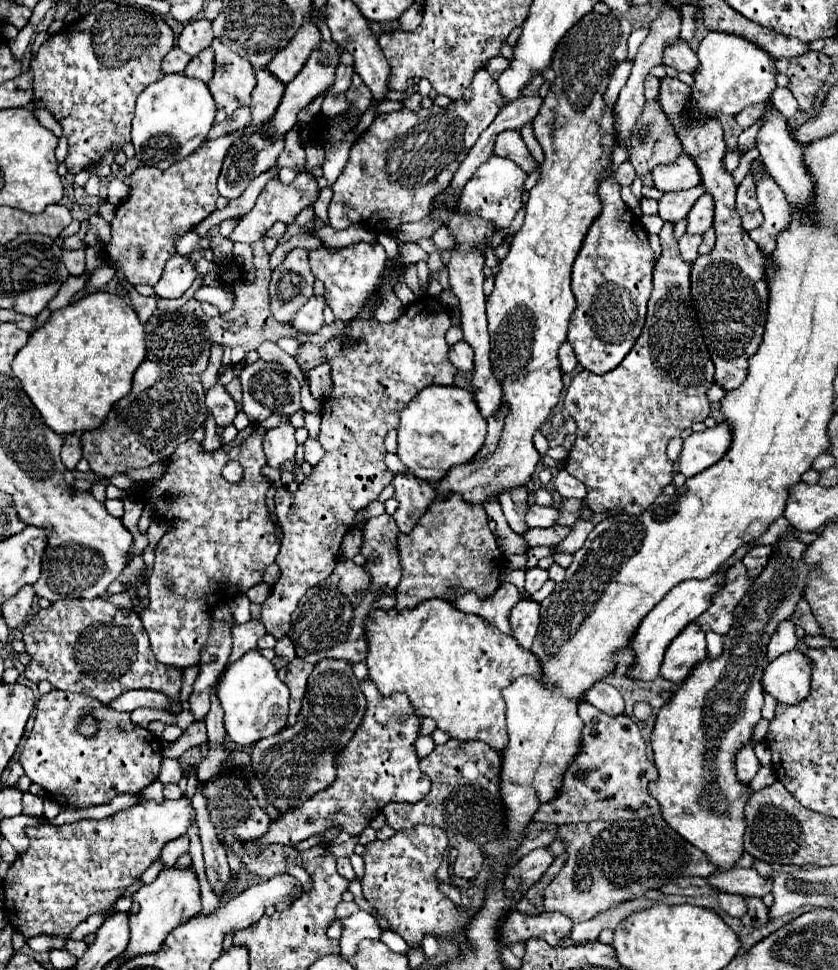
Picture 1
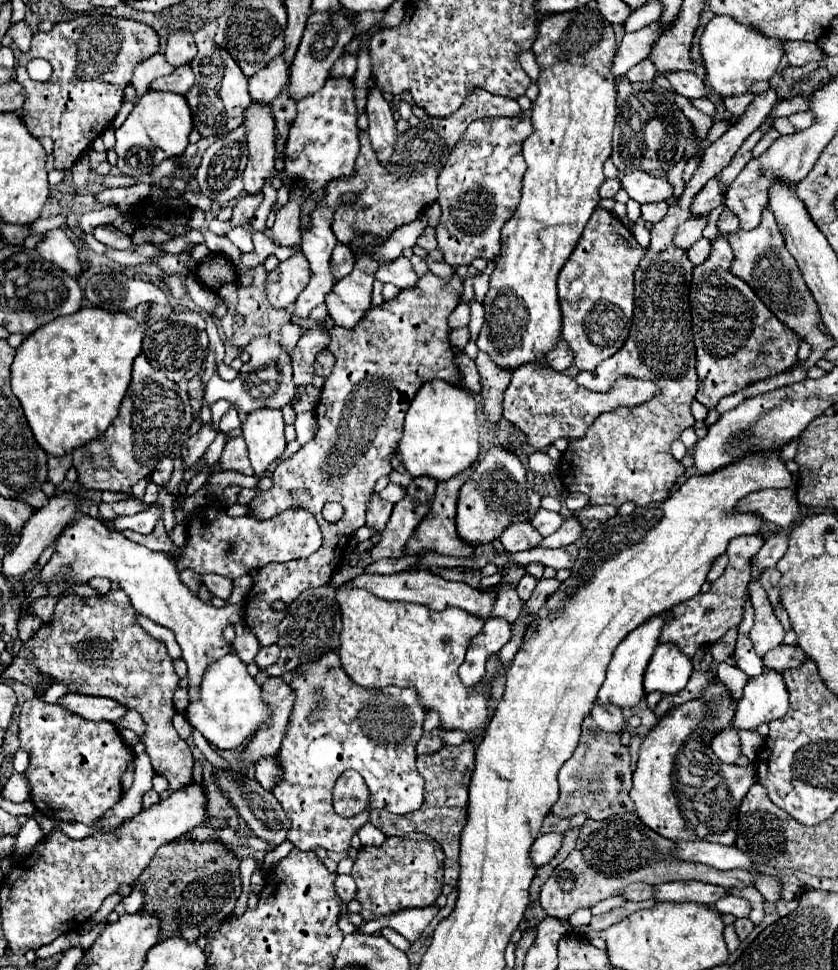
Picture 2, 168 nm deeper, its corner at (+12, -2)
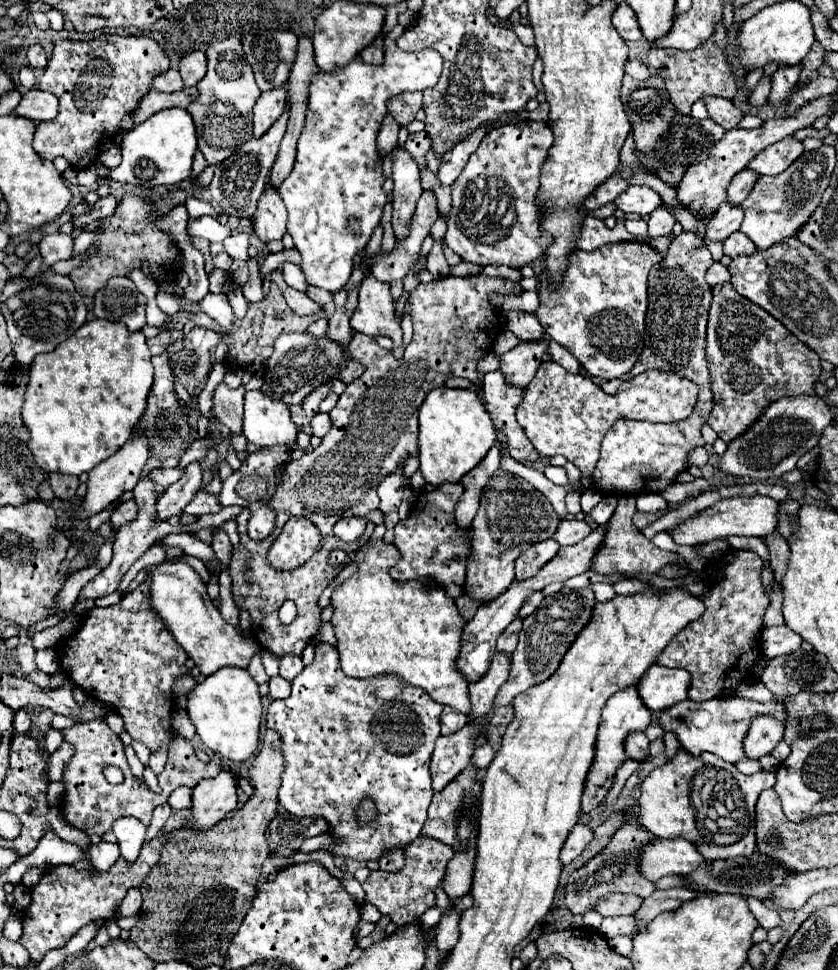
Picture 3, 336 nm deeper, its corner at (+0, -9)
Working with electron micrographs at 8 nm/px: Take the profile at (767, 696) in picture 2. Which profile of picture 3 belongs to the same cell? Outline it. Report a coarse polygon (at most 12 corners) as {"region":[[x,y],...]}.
{"region":[[770,714],[752,720],[744,750],[758,760],[784,736],[784,722]]}

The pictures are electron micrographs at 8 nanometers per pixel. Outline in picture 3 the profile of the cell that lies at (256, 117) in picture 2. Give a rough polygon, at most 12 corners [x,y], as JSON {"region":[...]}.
{"region":[[266,184],[254,216],[262,242],[282,240],[288,212]]}

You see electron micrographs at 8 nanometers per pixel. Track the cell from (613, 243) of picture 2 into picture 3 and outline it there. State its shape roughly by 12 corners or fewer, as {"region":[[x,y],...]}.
{"region":[[646,242],[574,250],[536,316],[590,376],[644,348]]}

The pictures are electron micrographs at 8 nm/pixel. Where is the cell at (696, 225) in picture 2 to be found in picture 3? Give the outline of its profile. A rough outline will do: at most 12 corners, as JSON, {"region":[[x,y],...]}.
{"region":[[720,204],[706,224],[706,240],[726,240],[742,224],[742,208]]}

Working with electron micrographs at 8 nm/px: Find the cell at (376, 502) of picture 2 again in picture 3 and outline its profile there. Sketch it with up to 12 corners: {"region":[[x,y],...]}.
{"region":[[402,468],[378,486],[382,514],[402,504]]}

